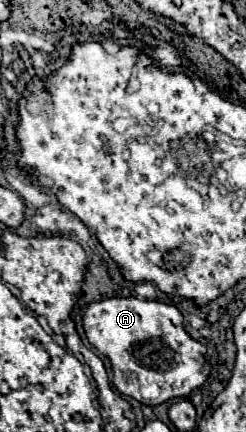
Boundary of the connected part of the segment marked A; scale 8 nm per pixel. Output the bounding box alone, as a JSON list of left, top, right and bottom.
[82,298,210,407]

